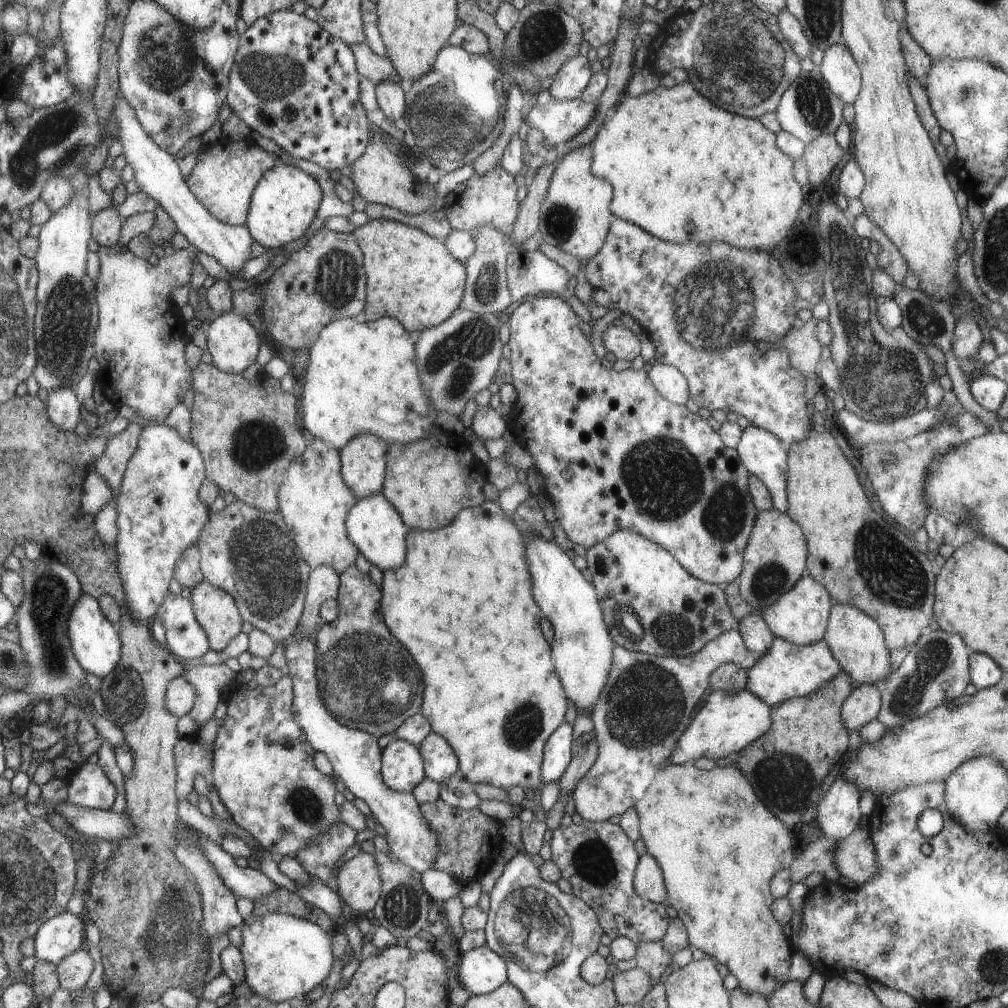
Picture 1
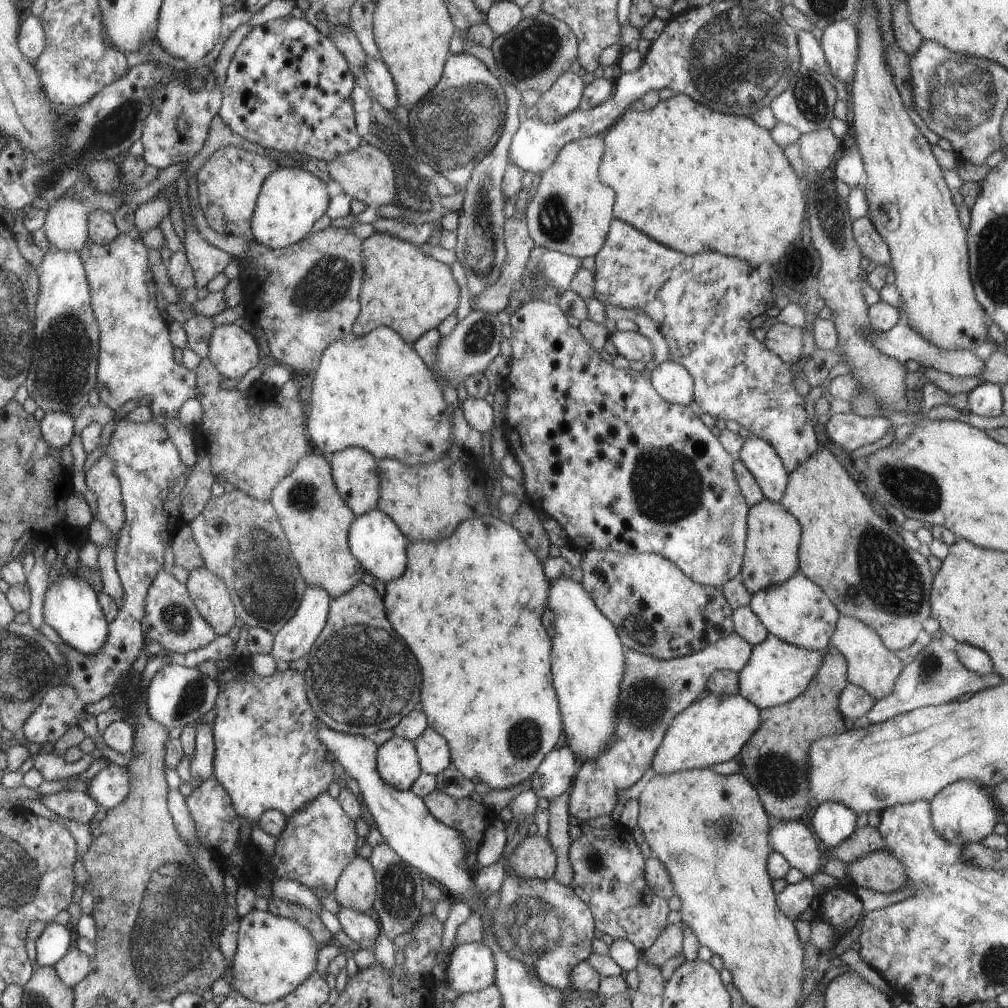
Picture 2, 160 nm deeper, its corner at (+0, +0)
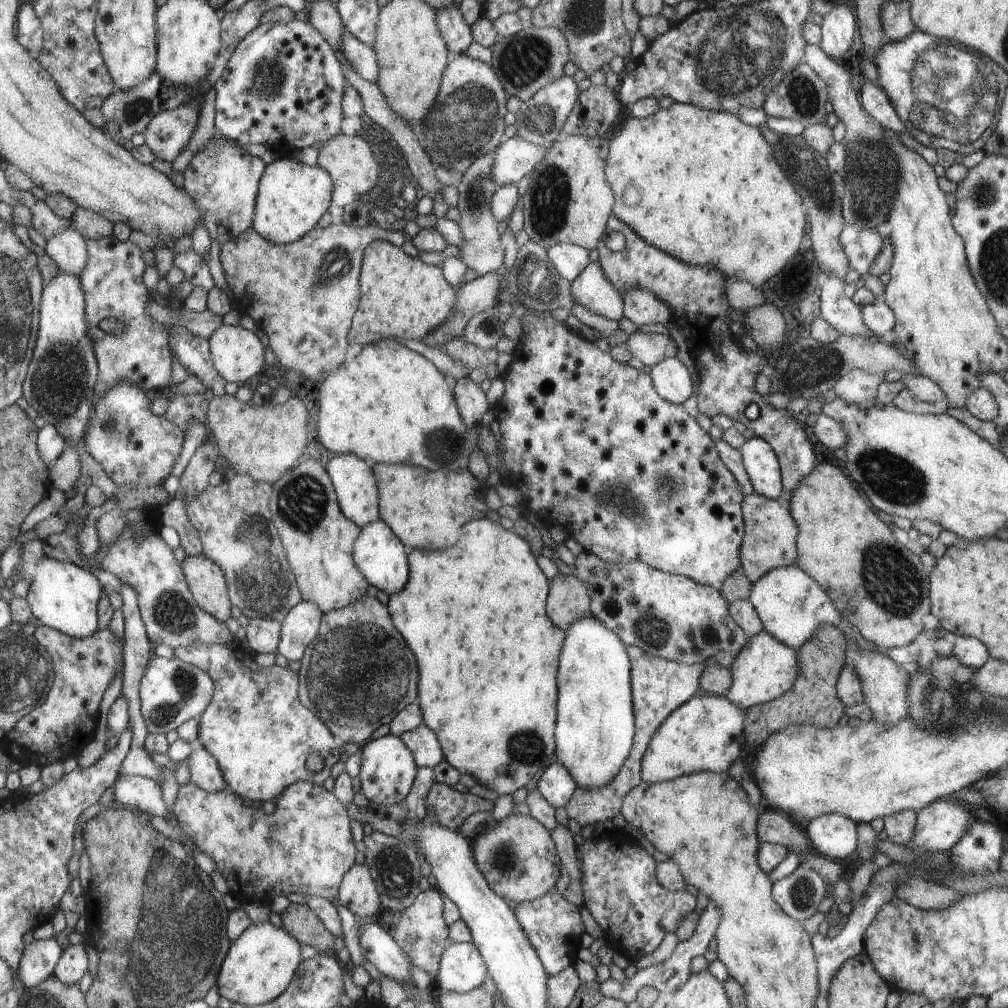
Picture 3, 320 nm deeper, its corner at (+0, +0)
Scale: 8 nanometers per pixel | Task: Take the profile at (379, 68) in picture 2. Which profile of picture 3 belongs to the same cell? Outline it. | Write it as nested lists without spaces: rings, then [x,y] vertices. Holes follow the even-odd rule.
[[[346,30],[343,34],[343,50],[341,52],[357,74],[361,74],[369,82],[379,84],[381,68],[372,46],[361,42],[359,38],[355,38],[351,32]]]

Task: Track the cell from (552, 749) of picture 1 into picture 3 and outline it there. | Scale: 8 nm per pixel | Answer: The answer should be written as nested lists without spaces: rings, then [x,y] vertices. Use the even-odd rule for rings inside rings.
[[[556,761],[543,770],[536,788],[543,799],[555,809],[563,807],[571,799],[577,786],[571,772]]]

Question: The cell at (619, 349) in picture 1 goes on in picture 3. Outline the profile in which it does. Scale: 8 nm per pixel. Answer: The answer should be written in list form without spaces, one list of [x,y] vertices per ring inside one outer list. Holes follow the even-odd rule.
[[[636,331],[629,334],[625,344],[631,357],[637,358],[642,365],[651,367],[658,364],[659,360],[675,355],[676,343],[671,339],[661,334]]]

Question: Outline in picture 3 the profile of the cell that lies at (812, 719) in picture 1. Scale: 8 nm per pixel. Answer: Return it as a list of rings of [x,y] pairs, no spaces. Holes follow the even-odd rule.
[[[821,626],[819,630],[815,630],[815,636],[811,636],[803,646],[799,646],[796,652],[799,654],[799,676],[795,678],[790,691],[777,696],[771,702],[745,709],[747,718],[744,758],[755,756],[761,744],[769,736],[773,736],[773,732],[781,732],[785,726],[805,724],[817,729],[831,729],[838,725],[839,719],[845,713],[845,706],[839,701],[835,689],[839,672],[843,669],[845,652],[845,638],[839,632],[839,626]]]

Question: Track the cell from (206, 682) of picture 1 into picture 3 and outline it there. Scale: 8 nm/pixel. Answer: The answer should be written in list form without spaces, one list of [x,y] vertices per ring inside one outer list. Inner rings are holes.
[[[202,744],[187,758],[191,766],[191,778],[195,786],[207,792],[221,792],[228,789],[217,758]]]

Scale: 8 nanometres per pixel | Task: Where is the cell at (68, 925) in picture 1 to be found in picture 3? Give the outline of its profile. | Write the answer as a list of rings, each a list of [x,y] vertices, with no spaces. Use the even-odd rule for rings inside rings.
[[[35,939],[26,946],[18,967],[18,978],[26,989],[34,988],[37,984],[45,982],[49,976],[55,975],[64,952],[56,939]]]

